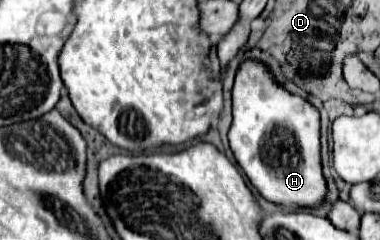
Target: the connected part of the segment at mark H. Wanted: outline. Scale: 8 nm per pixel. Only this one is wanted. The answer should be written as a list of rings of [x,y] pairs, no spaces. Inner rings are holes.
[[[244,61],[236,73],[234,89],[232,89],[232,109],[234,121],[228,131],[230,149],[234,153],[236,163],[242,167],[250,183],[258,189],[258,193],[284,207],[312,207],[318,205],[326,195],[326,183],[322,177],[320,165],[320,115],[318,111],[304,101],[302,97],[290,95],[284,87],[276,85],[270,71],[258,61]]]

